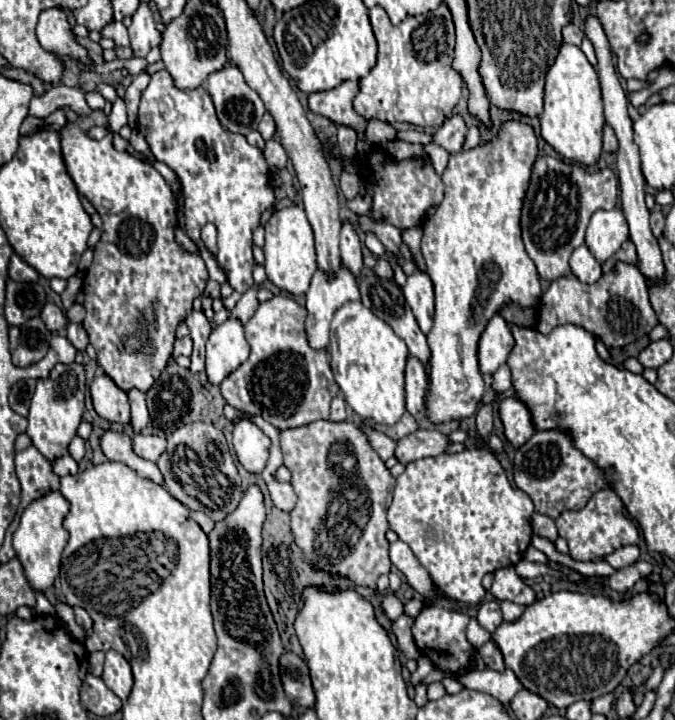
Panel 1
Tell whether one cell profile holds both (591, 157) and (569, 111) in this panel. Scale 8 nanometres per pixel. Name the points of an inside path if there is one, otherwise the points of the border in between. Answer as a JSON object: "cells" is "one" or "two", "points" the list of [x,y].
{"cells":"one","points":[[575,135]]}

